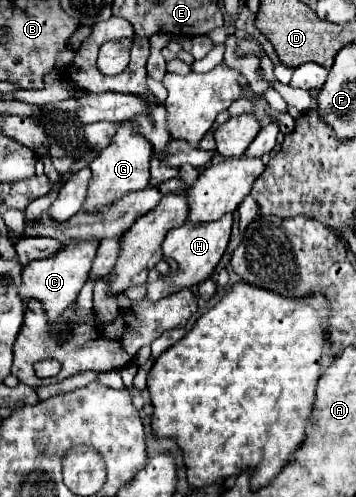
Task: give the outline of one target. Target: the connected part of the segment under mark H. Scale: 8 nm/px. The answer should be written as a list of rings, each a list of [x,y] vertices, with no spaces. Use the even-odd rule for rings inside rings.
[[[224,214],[220,220],[208,222],[208,224],[184,222],[182,226],[170,230],[162,244],[162,254],[164,254],[162,260],[176,262],[176,270],[164,278],[158,274],[158,270],[150,270],[148,282],[146,282],[146,300],[150,300],[150,302],[162,300],[162,296],[170,296],[182,288],[192,288],[192,286],[204,282],[206,278],[210,278],[214,274],[222,254],[226,252],[226,246],[230,240],[230,230],[232,230],[232,214]]]

